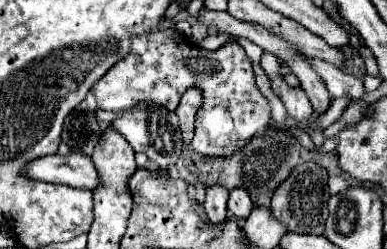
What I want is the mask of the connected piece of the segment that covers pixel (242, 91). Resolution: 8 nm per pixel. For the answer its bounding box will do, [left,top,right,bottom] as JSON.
[93,28,271,156]

